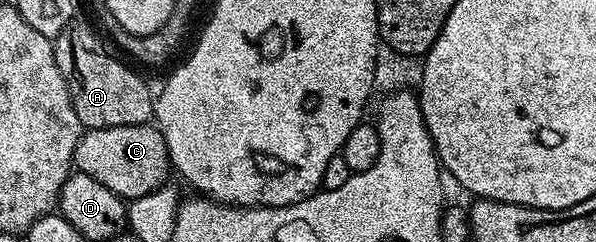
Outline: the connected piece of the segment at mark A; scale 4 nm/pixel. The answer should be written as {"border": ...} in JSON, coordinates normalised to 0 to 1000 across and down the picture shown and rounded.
{"border":[[[124,79],[89,169],[92,260],[99,260],[99,293],[116,364],[119,426],[126,442],[126,475],[133,475],[133,508],[143,533],[166,525],[206,525],[208,517],[240,517],[255,504],[260,483],[260,401],[243,355],[243,335],[223,285],[215,285],[201,231],[188,236],[174,219],[176,186],[163,157],[163,136],[143,87]]]}

